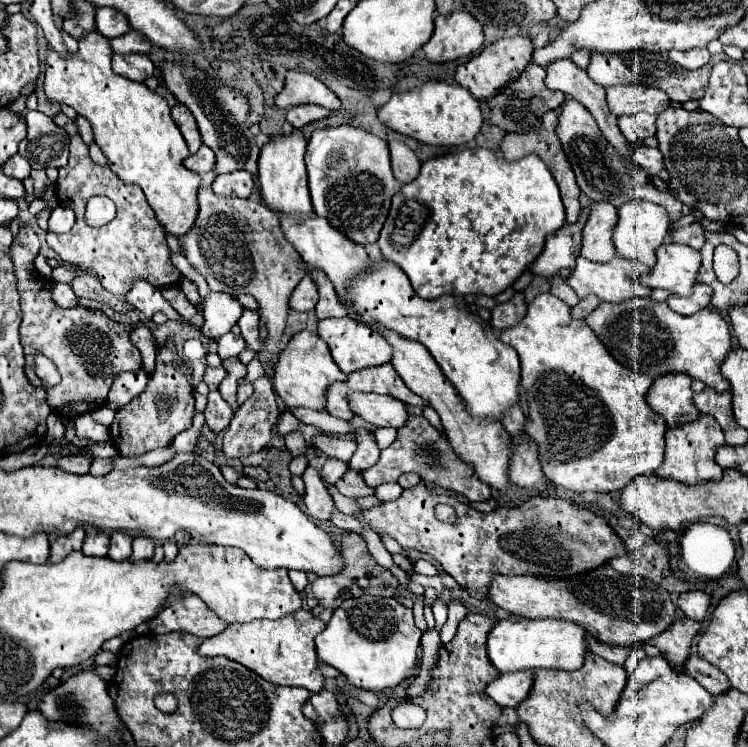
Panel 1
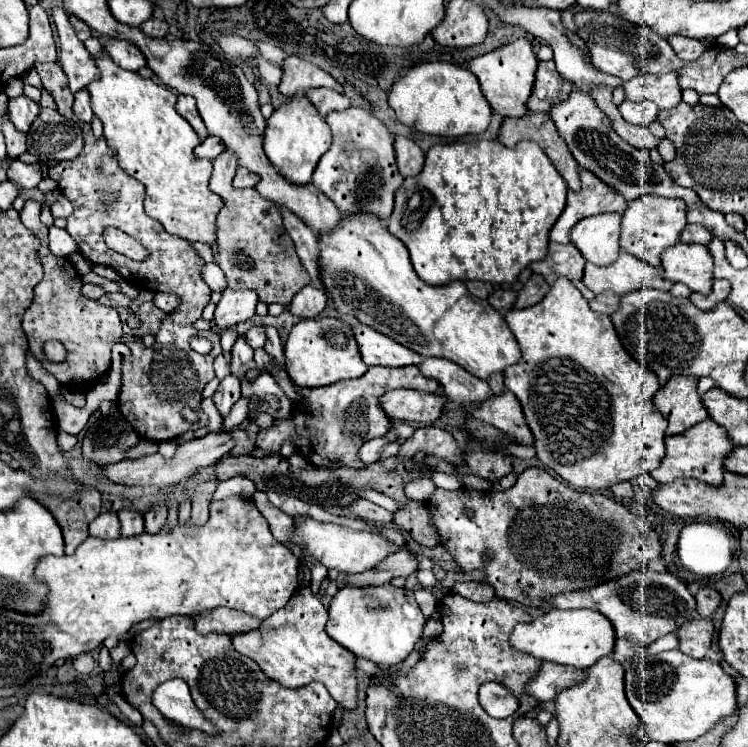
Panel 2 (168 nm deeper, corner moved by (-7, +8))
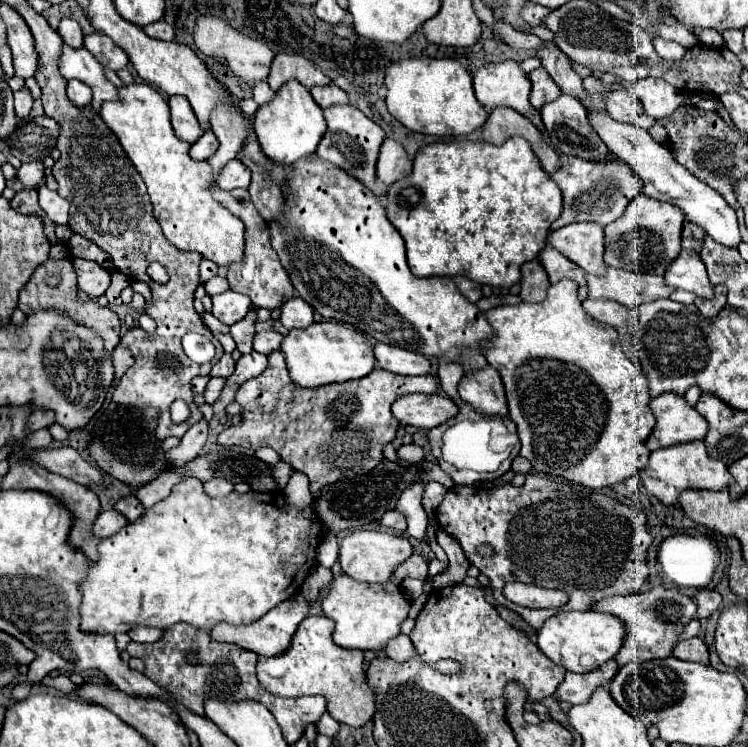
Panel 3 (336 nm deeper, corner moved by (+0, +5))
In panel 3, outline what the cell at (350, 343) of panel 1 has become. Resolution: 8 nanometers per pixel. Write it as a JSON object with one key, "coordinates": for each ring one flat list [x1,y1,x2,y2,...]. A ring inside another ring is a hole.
{"coordinates":[[387,344,375,346,375,358,377,366,395,374,427,374,431,368,429,360,423,354,413,354,409,350]]}

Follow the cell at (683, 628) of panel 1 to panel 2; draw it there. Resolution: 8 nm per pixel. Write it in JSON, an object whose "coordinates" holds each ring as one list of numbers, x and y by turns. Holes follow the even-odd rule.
{"coordinates":[[694,619,686,621,678,631,678,649,684,651,692,659,704,659,710,649,710,639,714,633,714,625,710,619]]}

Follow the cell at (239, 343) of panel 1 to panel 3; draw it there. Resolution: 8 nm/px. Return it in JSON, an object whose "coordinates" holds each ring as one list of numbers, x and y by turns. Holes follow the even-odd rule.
{"coordinates":[[263,330,263,332,255,334,253,350,269,356,271,352,281,350,281,342,283,342,283,336,279,332,275,332,275,330]]}

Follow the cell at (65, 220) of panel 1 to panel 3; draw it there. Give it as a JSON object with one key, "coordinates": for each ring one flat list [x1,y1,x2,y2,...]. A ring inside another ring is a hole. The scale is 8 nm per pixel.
{"coordinates":[[47,186,39,188,39,206,55,224,67,224,69,220,69,202,61,198,57,192,49,190]]}

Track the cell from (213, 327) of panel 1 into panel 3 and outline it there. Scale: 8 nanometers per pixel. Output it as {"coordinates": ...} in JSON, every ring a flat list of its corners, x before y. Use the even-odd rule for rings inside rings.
{"coordinates":[[227,290,223,294,213,296,213,316,229,326,239,322,241,318,245,318,249,308,251,308,249,298,237,294,233,290]]}

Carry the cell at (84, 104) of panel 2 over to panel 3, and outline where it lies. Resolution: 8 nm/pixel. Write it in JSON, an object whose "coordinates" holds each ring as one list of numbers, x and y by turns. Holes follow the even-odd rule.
{"coordinates":[[69,80,67,82,67,96,77,106,85,106,85,104,91,102,91,90,89,90,89,86,81,84,79,80]]}

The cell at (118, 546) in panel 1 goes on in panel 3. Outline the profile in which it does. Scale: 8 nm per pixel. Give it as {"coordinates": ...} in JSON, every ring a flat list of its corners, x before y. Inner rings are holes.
{"coordinates":[[131,494,131,496,119,498,119,500,115,502,115,510,119,510,129,522,133,522,133,520,139,518,139,514,141,514,145,508,143,508,143,504]]}

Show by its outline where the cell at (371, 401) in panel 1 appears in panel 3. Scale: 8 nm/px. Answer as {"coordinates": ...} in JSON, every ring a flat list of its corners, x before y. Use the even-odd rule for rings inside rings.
{"coordinates":[[409,394,397,398,393,404,393,416,401,424,411,424,423,430,445,424,459,412,457,404,441,394]]}

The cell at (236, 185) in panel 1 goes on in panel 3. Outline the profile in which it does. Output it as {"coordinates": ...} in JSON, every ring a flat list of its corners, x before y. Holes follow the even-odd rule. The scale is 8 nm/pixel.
{"coordinates":[[231,160,227,166,221,168,217,176,217,184,221,190,235,190,235,188,247,188,251,182,249,168,243,166,237,160]]}

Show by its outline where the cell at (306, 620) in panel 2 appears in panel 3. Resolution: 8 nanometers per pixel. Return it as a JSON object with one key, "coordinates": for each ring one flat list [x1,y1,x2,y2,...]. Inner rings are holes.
{"coordinates":[[307,616,293,636,291,648,275,658,259,656,257,676,265,690,277,696,319,694,327,700,327,712,351,728,365,726,375,712,373,690,365,676,363,652,347,650,331,640,335,624,325,616]]}

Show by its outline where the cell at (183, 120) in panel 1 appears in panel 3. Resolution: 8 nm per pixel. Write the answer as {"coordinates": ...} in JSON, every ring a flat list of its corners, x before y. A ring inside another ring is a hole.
{"coordinates":[[171,96,169,106,171,106,171,124,173,124,177,138,185,140,189,144,197,142,199,136,203,134,203,128,199,124,193,108,189,106,189,100,185,96]]}

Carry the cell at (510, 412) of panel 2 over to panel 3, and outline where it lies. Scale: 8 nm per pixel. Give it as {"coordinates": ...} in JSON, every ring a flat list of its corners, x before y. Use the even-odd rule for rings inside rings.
{"coordinates":[[485,366,475,372,463,374,459,382,461,400,469,402,483,414,507,416,507,398,503,390,503,380,493,366]]}

